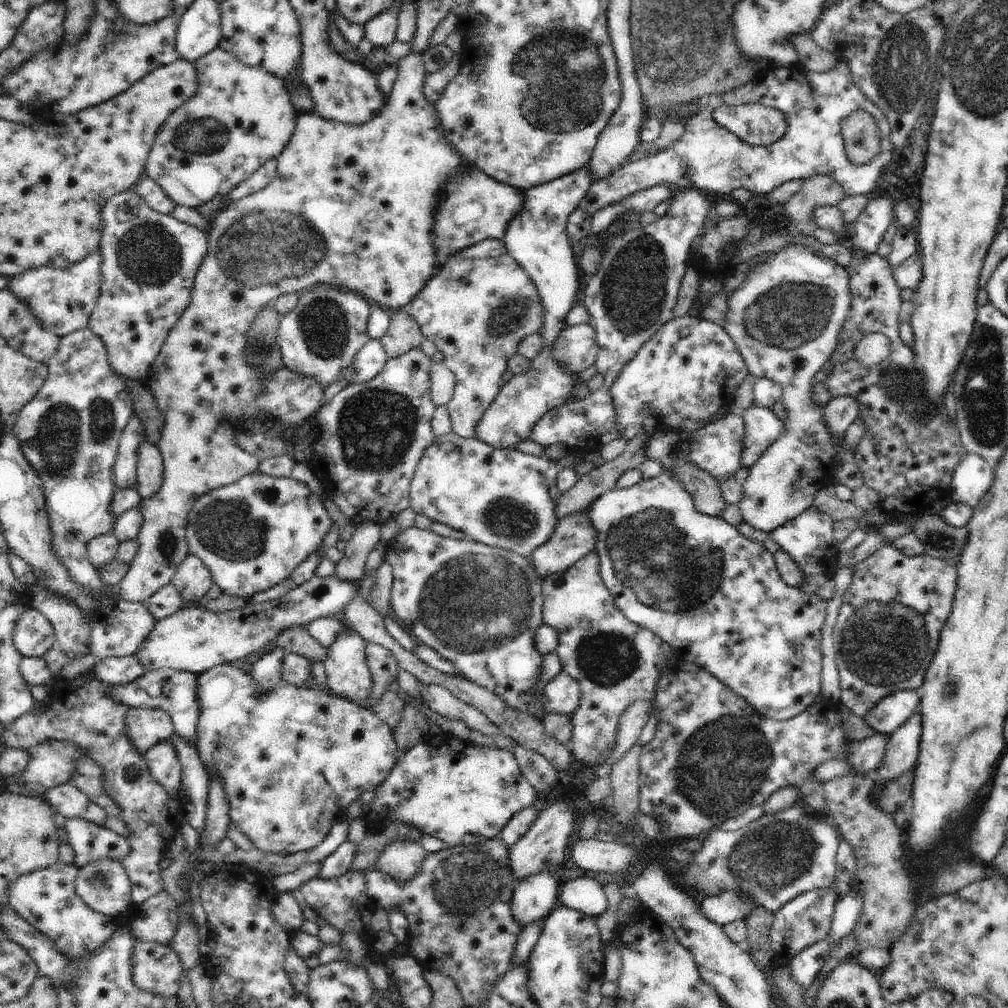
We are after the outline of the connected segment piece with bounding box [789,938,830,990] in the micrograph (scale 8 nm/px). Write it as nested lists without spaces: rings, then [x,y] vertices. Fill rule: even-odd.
[[[825,938],[804,947],[789,962],[793,980],[805,990],[812,984],[822,965],[829,959],[830,942]]]

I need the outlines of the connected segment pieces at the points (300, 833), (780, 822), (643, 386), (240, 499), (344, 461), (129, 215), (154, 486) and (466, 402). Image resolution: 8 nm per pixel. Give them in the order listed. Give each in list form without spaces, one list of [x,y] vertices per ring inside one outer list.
[[[224,663],[213,666],[206,672],[199,675],[198,680],[198,702],[199,702],[199,721],[197,724],[197,740],[195,747],[198,756],[205,766],[206,772],[217,778],[223,784],[227,800],[228,814],[232,824],[239,828],[250,840],[253,848],[258,848],[262,852],[275,852],[276,854],[294,854],[295,852],[308,852],[316,848],[328,836],[331,828],[338,823],[346,820],[347,808],[358,800],[364,792],[375,792],[390,774],[397,758],[397,742],[391,726],[388,726],[377,714],[368,709],[359,707],[357,704],[350,703],[349,700],[332,696],[326,689],[316,686],[299,687],[290,683],[280,683],[271,691],[259,691],[258,683],[251,673],[240,670],[238,667]]]
[[[794,803],[774,815],[762,815],[736,831],[722,831],[718,828],[701,838],[704,845],[699,853],[693,852],[695,864],[684,870],[684,882],[707,896],[722,897],[722,892],[734,889],[739,895],[746,895],[752,899],[755,906],[767,908],[771,913],[775,913],[804,891],[832,887],[835,881],[840,834],[827,816],[814,816],[804,805],[798,806]]]
[[[690,314],[684,317],[670,319],[650,340],[648,340],[648,342],[646,342],[646,344],[642,345],[642,348],[636,353],[636,356],[622,368],[620,374],[618,374],[616,380],[610,387],[610,396],[613,398],[615,416],[617,417],[615,424],[617,430],[616,438],[624,438],[624,440],[628,442],[637,436],[646,435],[647,437],[651,437],[662,431],[676,431],[679,434],[680,440],[684,441],[689,437],[692,431],[697,431],[704,427],[705,424],[708,423],[708,420],[716,415],[721,407],[736,404],[738,387],[748,376],[750,376],[750,374],[744,364],[742,355],[736,348],[732,337],[724,328],[702,317],[699,319],[694,318],[690,316]]]
[[[256,471],[238,482],[202,495],[187,516],[185,539],[190,554],[198,556],[208,567],[213,581],[223,593],[249,602],[255,594],[266,592],[290,576],[299,564],[319,549],[332,521],[323,501],[303,482],[291,476],[271,477]]]
[[[420,347],[413,348],[408,352],[405,352],[399,357],[388,359],[382,372],[378,373],[370,382],[358,383],[355,385],[345,386],[340,392],[334,395],[334,398],[330,400],[328,404],[320,407],[313,415],[314,422],[316,422],[316,448],[314,448],[314,454],[316,454],[316,462],[312,462],[312,456],[308,458],[308,463],[314,471],[314,474],[320,479],[323,487],[325,488],[326,498],[330,498],[334,501],[334,504],[340,508],[342,514],[358,524],[362,518],[370,521],[380,521],[384,523],[394,519],[397,514],[400,514],[402,510],[409,507],[410,502],[410,483],[417,467],[420,462],[424,451],[432,444],[435,439],[434,433],[432,433],[432,427],[430,427],[430,421],[432,420],[432,414],[436,410],[437,406],[431,397],[431,384],[429,370],[433,361],[430,357],[426,356]]]
[[[134,189],[109,198],[101,217],[102,284],[87,327],[104,343],[114,372],[143,381],[168,331],[190,304],[195,276],[207,253],[207,233],[156,212]]]
[[[147,436],[137,448],[137,491],[141,498],[154,496],[161,487],[163,479],[163,456],[156,444],[149,442]]]
[[[509,254],[502,255],[501,257],[485,259],[458,257],[457,259],[446,261],[438,268],[434,276],[432,276],[432,278],[426,283],[426,286],[424,286],[424,288],[413,298],[413,301],[408,304],[406,311],[410,313],[410,316],[413,316],[416,319],[416,322],[425,338],[432,340],[436,345],[437,350],[442,352],[444,358],[441,362],[455,374],[455,389],[450,402],[447,404],[452,424],[452,432],[462,438],[473,439],[476,436],[476,427],[478,426],[480,419],[484,416],[486,410],[490,408],[494,397],[498,392],[500,392],[500,389],[504,385],[502,376],[504,376],[506,368],[509,368],[509,360],[517,353],[522,339],[536,333],[539,334],[542,330],[545,310],[542,306],[542,301],[534,281],[530,278],[530,275],[524,270],[524,268],[522,268],[522,266],[520,266]]]

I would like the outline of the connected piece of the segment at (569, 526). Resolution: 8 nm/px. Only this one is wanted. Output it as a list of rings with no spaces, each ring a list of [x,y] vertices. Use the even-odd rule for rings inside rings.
[[[584,510],[563,518],[554,534],[529,559],[538,576],[545,579],[570,568],[580,557],[594,550],[596,541],[597,531],[589,520],[588,510]]]

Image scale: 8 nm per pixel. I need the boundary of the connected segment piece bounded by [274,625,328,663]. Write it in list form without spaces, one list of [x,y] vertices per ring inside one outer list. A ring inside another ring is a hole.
[[[294,625],[285,628],[274,640],[274,645],[290,653],[307,658],[312,663],[323,663],[328,649],[323,647],[309,632],[307,627]]]

